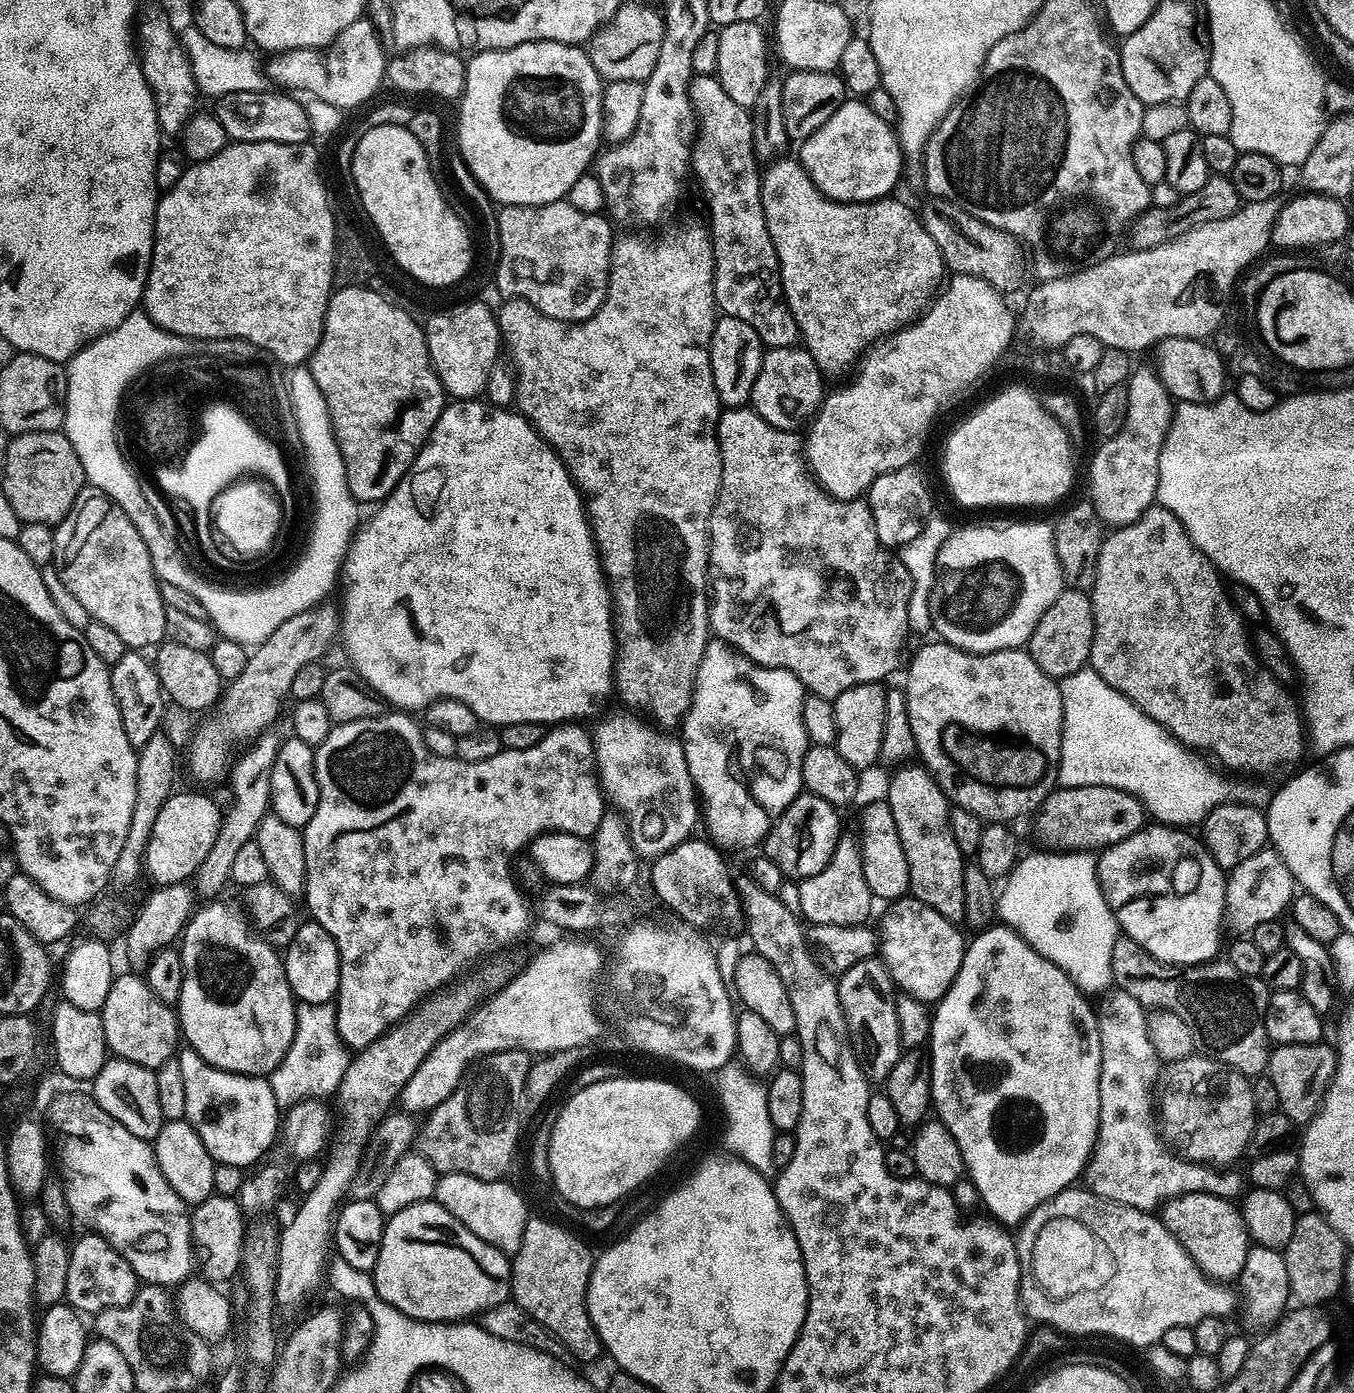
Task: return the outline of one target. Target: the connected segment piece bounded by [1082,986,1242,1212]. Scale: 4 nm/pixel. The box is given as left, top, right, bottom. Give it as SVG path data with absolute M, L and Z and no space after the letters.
M1107 989L1099 997L1094 1011L1098 1022L1098 1042L1102 1046L1100 1067L1100 1109L1096 1144L1082 1173L1082 1184L1098 1198L1122 1206L1152 1212L1165 1200L1185 1196L1187 1192L1205 1192L1232 1200L1242 1192L1242 1176L1236 1170L1217 1170L1205 1164L1193 1164L1169 1150L1154 1125L1154 1085L1162 1070L1162 1061L1146 1034L1146 1008L1126 990Z

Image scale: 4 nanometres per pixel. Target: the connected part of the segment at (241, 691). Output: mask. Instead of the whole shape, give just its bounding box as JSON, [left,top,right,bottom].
[188,603,338,784]

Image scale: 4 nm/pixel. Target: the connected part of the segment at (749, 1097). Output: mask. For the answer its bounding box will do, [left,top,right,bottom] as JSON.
[714,1062,778,1173]

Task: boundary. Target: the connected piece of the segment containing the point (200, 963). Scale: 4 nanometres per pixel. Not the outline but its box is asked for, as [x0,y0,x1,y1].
[178,918,298,1077]

